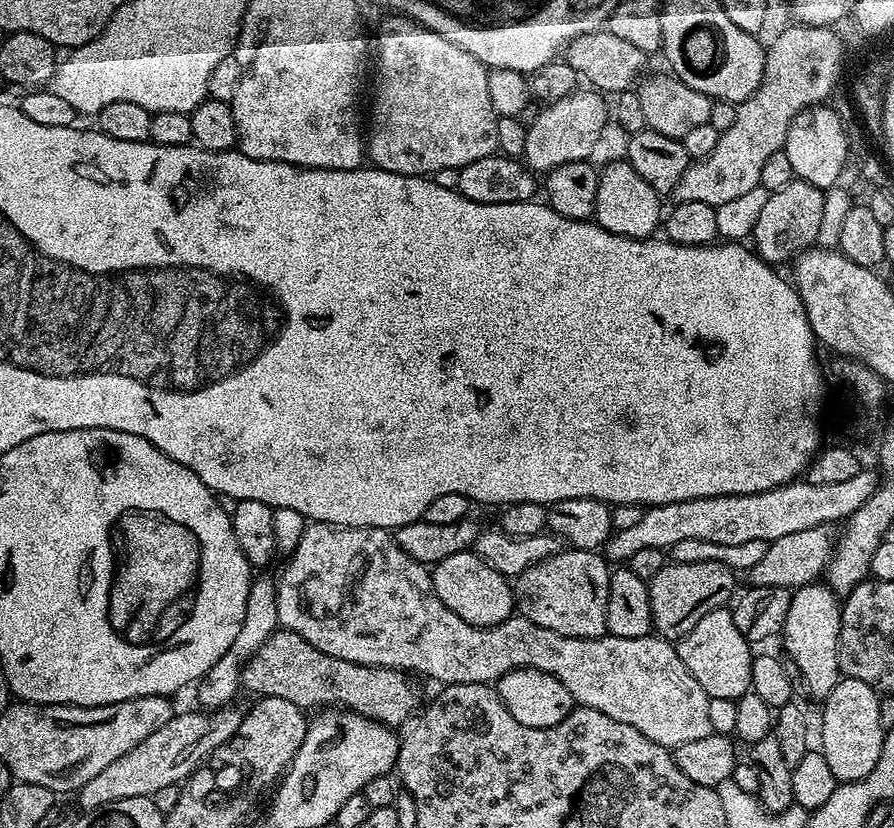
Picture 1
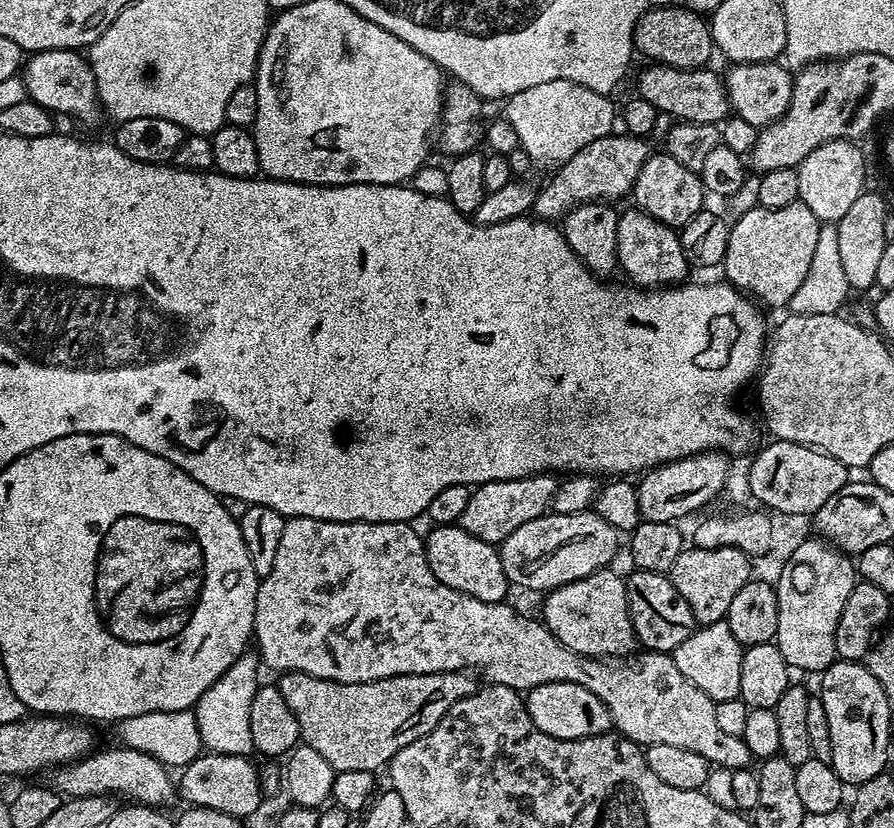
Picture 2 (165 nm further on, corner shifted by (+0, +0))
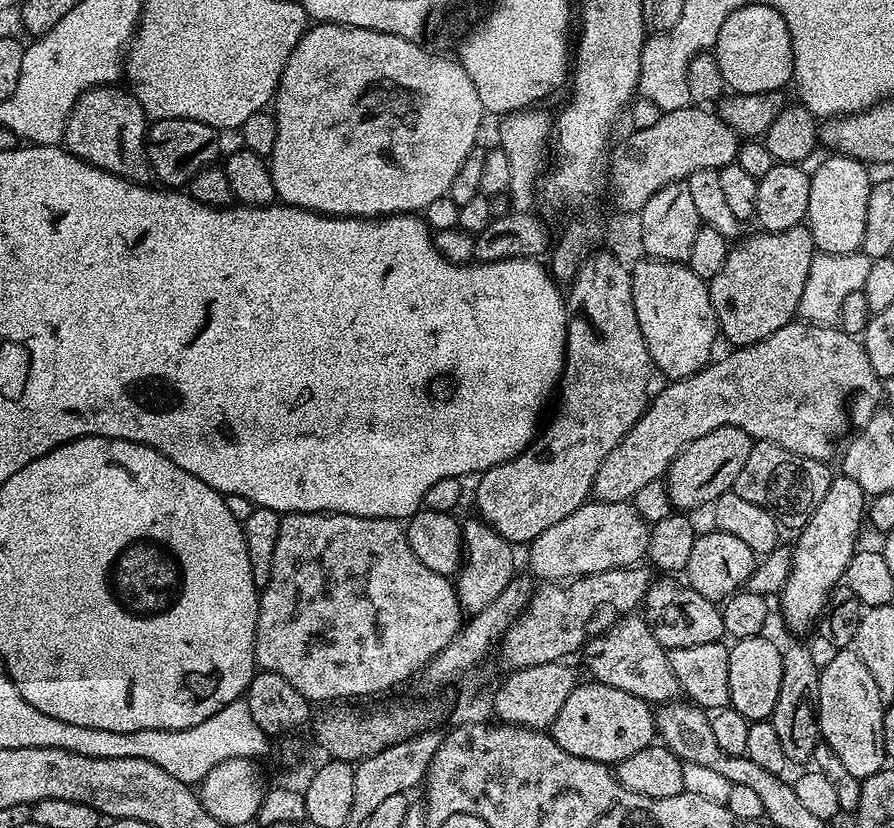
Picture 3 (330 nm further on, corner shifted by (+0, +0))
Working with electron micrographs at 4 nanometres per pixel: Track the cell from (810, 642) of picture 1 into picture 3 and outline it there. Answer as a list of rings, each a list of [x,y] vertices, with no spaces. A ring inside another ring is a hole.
[[[843,474],[833,475],[830,482],[830,490],[826,490],[826,498],[814,510],[804,527],[799,529],[800,536],[794,543],[792,551],[792,569],[788,575],[784,588],[778,594],[780,600],[780,612],[784,615],[784,624],[792,632],[808,632],[816,624],[816,619],[829,607],[832,589],[837,587],[844,579],[844,571],[850,562],[850,558],[858,550],[856,539],[860,536],[860,523],[863,525],[866,520],[866,497],[862,486],[854,482],[854,478]]]

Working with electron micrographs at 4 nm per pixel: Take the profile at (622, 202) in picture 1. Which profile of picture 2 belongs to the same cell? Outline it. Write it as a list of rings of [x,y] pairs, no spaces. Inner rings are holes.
[[[635,206],[629,208],[629,212],[626,212],[626,210],[620,212],[620,221],[618,222],[618,246],[616,247],[616,262],[619,271],[621,273],[624,271],[625,274],[629,276],[629,278],[627,277],[627,279],[631,281],[633,285],[639,286],[645,290],[650,288],[659,288],[661,286],[675,286],[681,283],[681,281],[683,281],[685,277],[687,277],[684,275],[686,275],[687,272],[690,272],[690,265],[688,263],[688,259],[686,258],[686,254],[682,254],[682,242],[680,241],[679,231],[677,231],[677,229],[675,228],[671,228],[670,226],[666,226],[662,222],[658,222],[654,218],[650,218],[650,214],[641,212],[640,209]]]

